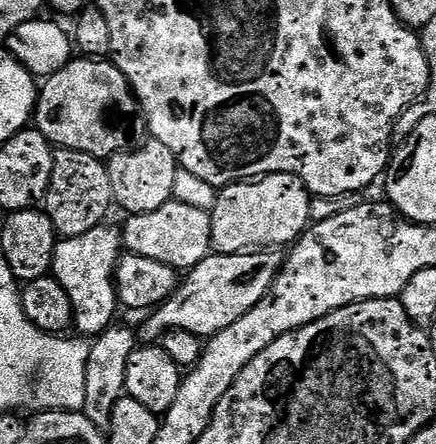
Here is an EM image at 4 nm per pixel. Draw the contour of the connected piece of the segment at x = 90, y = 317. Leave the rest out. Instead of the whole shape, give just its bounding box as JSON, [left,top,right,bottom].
[52,225,123,340]

